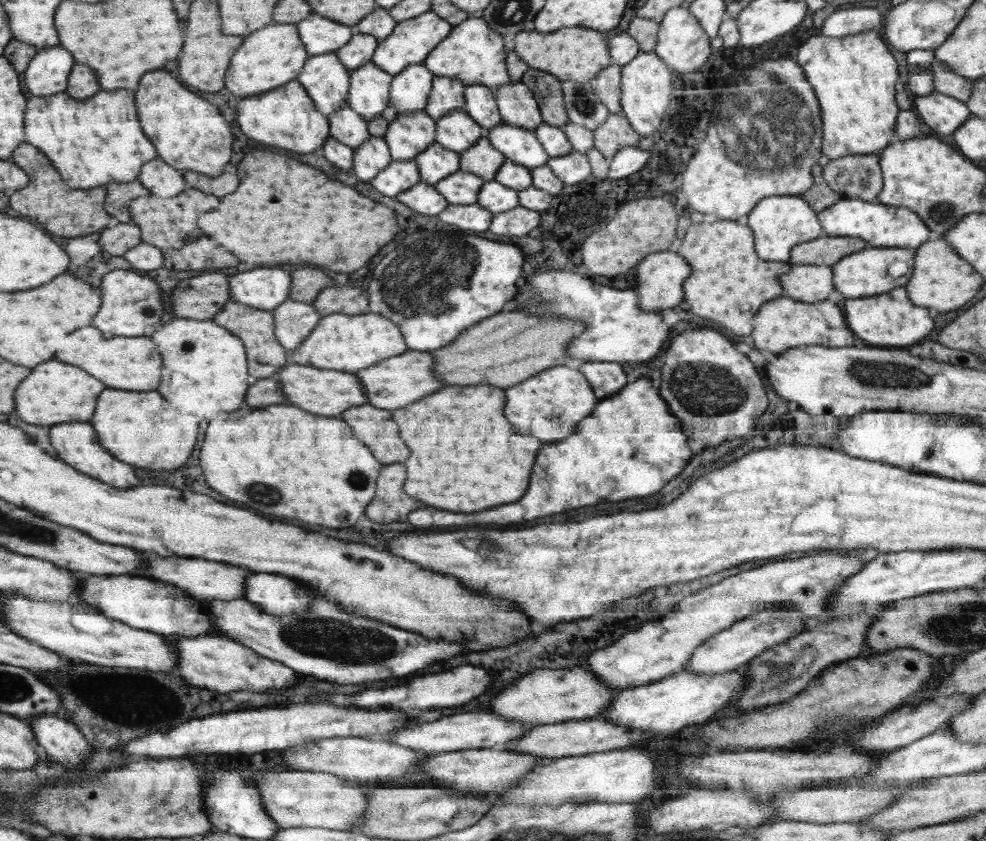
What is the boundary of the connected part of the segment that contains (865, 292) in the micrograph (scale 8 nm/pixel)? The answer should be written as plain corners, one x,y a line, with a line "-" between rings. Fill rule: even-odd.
883,247
866,248
861,250
862,254
852,254
850,258
842,258
838,266
834,265
834,286
835,292
842,292
846,298
872,297
882,293
890,292
892,289
908,284
908,278
912,276
914,270
914,252
908,250
908,247
894,248
894,250
884,250
-
894,260
904,260
908,262
908,274
906,278
892,278
888,276
888,266

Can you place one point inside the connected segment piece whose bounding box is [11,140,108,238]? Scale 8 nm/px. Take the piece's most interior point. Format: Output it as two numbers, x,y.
49,199

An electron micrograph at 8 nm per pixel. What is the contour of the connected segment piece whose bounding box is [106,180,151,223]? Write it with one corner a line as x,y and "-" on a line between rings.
134,180
130,184
118,184
118,182
110,182
110,186
106,186
110,190
110,198
106,198
106,210
110,210
110,214
118,216
120,222
130,222
129,204
138,197
150,195
151,192
140,184
140,181

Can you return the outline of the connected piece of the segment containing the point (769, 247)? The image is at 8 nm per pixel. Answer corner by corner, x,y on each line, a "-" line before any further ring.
799,195
766,197
766,202
758,202
758,210
749,214
744,221
758,234
758,254
766,260
789,260
791,248
803,242
813,241
820,236
823,228
806,199

